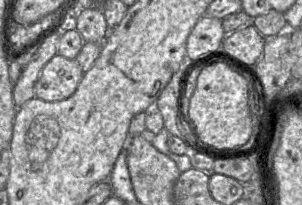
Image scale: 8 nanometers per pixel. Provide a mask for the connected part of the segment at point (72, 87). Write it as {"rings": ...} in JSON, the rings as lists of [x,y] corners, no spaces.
{"rings":[[[59,54],[42,68],[35,84],[35,97],[56,102],[69,98],[77,89],[84,72],[75,59]]]}

